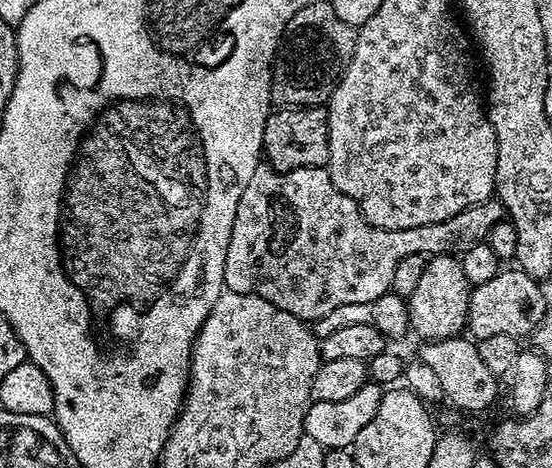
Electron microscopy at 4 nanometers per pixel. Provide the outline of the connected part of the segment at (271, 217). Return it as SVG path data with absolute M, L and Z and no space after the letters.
M260 165L256 169L256 173L252 173L252 181L248 181L248 185L244 185L244 193L240 197L240 205L236 205L236 221L232 225L232 233L228 241L228 253L226 254L222 281L226 291L235 291L241 295L259 295L264 301L276 305L278 311L287 311L303 321L313 321L324 317L324 313L332 313L332 309L337 309L340 305L356 305L356 301L376 301L390 291L392 272L396 270L396 265L400 265L400 261L404 261L404 257L412 257L413 255L423 257L454 255L458 252L467 251L468 248L475 247L476 244L483 242L489 236L491 229L497 223L503 222L504 219L502 204L498 202L497 198L491 197L485 199L482 203L478 203L475 207L469 207L460 213L456 213L456 217L450 217L448 221L443 223L420 225L412 229L373 227L362 216L362 211L358 208L358 202L352 197L340 193L340 189L336 189L336 185L332 185L330 172L326 167L291 167L289 169L274 167Z

